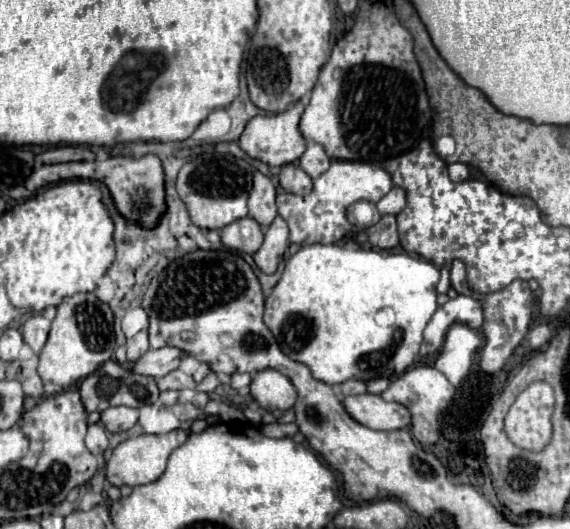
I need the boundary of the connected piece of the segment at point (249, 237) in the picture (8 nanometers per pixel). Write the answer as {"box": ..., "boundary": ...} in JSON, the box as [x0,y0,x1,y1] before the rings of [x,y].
{"box":[220,216,264,254],"boundary":[[[248,216],[224,226],[220,230],[220,236],[222,236],[222,244],[226,248],[234,248],[234,250],[240,250],[246,254],[254,254],[264,240],[264,232],[262,232],[260,224],[256,224],[256,220],[252,220]]]}

